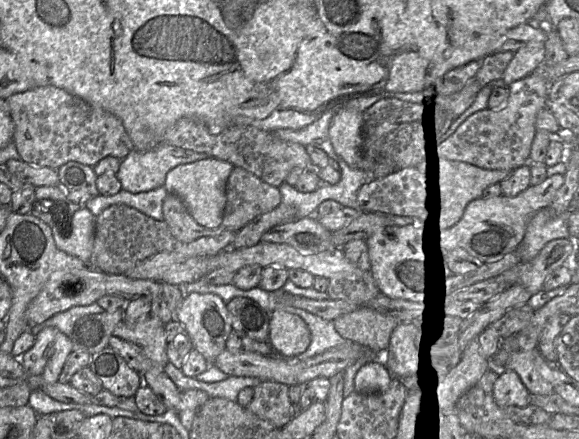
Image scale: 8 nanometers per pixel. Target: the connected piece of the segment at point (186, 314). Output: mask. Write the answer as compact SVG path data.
M185 293L175 312L175 319L186 329L193 349L202 354L209 363L226 349L227 338L233 331L231 316L225 302L219 296L210 293Z

